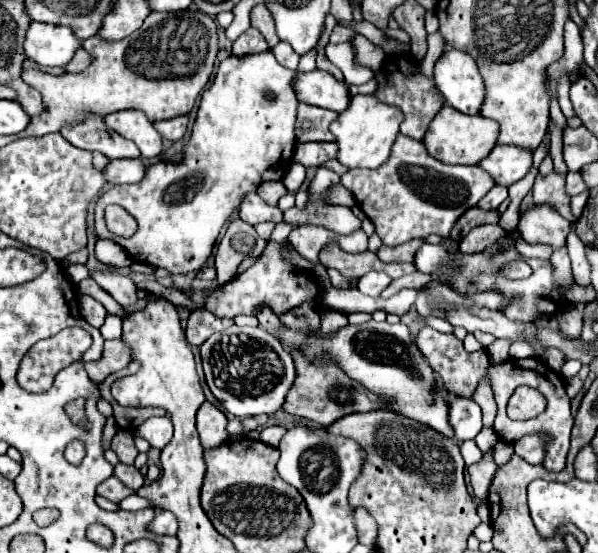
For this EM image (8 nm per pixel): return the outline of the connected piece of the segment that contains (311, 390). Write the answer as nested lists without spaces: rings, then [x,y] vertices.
[[[286,347],[294,359],[296,359],[296,383],[292,385],[292,391],[288,393],[288,399],[284,403],[284,411],[290,415],[298,415],[304,419],[310,419],[322,427],[328,427],[330,423],[334,423],[336,419],[348,415],[348,413],[358,413],[358,411],[372,411],[372,409],[388,409],[384,407],[384,403],[380,403],[380,399],[374,399],[374,395],[370,391],[364,391],[364,387],[360,387],[358,383],[352,383],[352,379],[348,379],[344,373],[340,373],[340,369],[336,369],[332,363],[326,363],[322,367],[312,365],[308,359],[304,359],[304,355],[300,355],[298,351]]]

